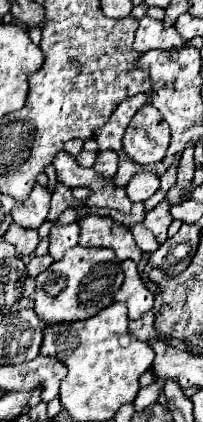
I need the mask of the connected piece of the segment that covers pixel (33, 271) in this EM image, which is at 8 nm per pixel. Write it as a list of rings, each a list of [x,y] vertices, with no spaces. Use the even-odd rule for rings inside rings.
[[[42,255],[42,257],[32,257],[32,261],[26,265],[28,269],[28,275],[32,277],[38,277],[44,269],[48,269],[48,265],[52,265],[54,259],[50,255]]]

